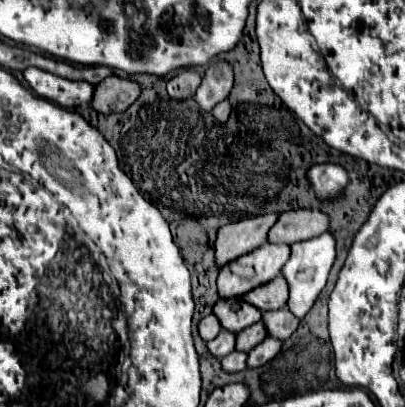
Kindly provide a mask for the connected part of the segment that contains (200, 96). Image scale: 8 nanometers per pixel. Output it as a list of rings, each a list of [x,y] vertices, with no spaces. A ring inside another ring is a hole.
[[[219,61],[217,65],[213,65],[213,73],[205,73],[203,83],[195,93],[195,101],[199,103],[201,109],[211,111],[217,103],[229,97],[231,87],[233,87],[231,65],[225,61]]]

